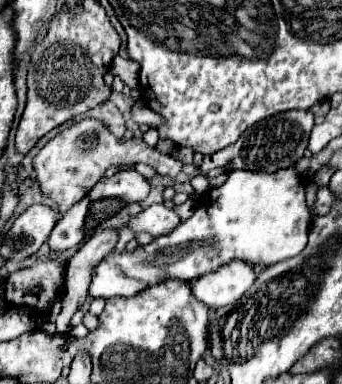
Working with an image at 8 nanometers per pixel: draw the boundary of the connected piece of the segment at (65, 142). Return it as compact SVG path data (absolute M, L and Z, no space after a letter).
M82 119L60 131L38 151L34 157L34 171L42 193L58 205L60 213L66 213L74 203L88 195L108 167L132 167L136 163L146 163L162 177L170 179L182 171L182 163L178 159L162 155L158 149L148 147L142 139L116 139L104 123L96 119Z

